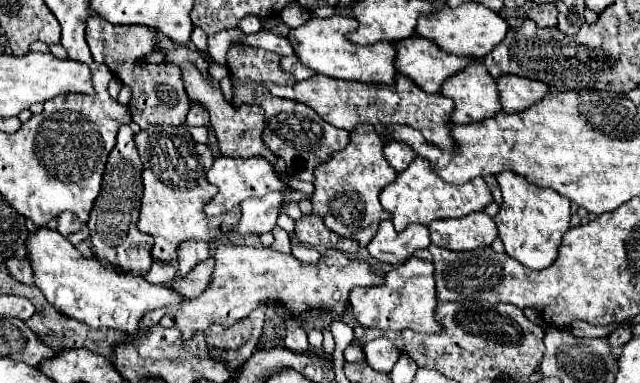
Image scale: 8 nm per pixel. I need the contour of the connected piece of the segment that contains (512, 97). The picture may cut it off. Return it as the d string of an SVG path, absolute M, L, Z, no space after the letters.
M515 75L497 77L497 89L505 113L517 113L521 109L527 109L549 93L549 87L543 85L541 81L515 77Z

